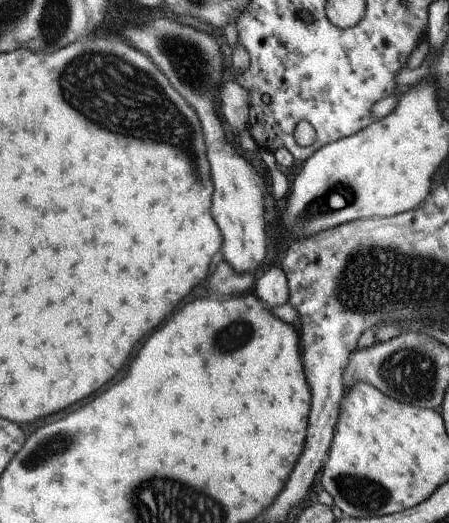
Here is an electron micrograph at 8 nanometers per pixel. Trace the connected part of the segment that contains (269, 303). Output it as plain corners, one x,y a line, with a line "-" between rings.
276,267
265,270
262,276
256,279
253,294
270,309
286,303
289,290
284,271

